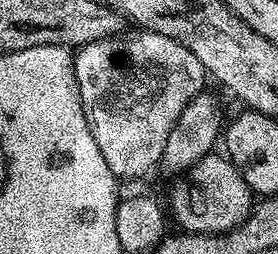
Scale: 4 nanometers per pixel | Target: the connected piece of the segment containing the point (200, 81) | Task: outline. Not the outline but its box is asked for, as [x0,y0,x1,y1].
[73,31,207,178]

